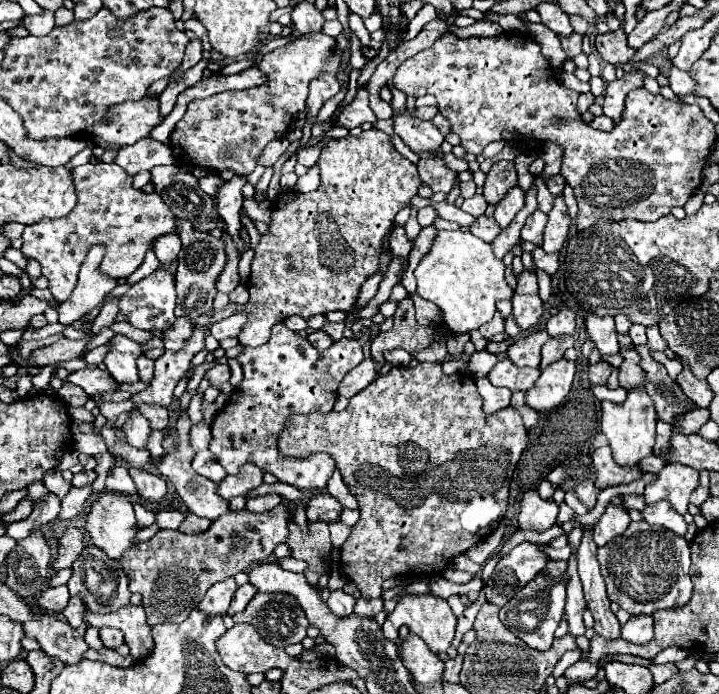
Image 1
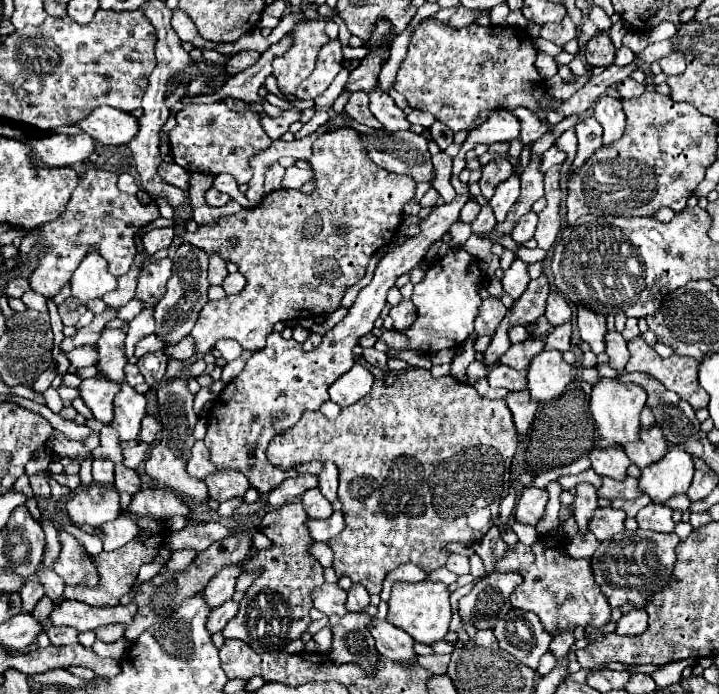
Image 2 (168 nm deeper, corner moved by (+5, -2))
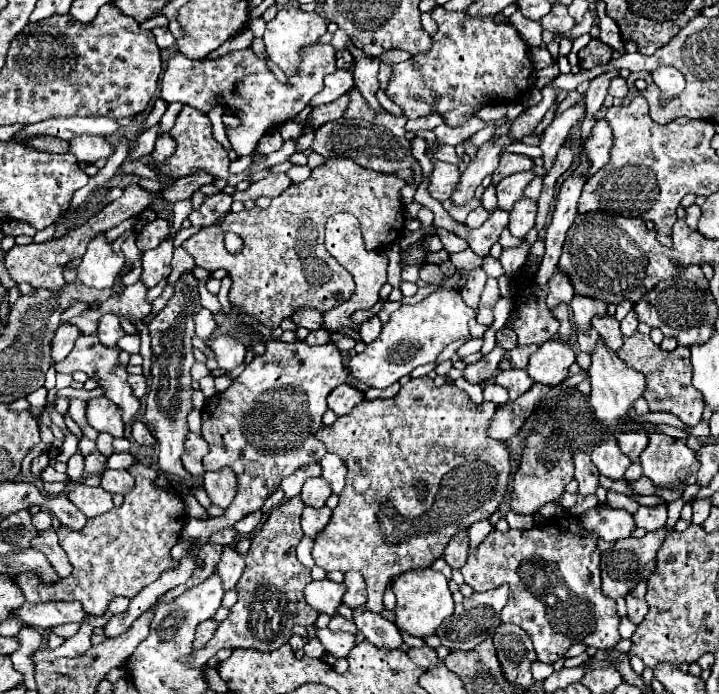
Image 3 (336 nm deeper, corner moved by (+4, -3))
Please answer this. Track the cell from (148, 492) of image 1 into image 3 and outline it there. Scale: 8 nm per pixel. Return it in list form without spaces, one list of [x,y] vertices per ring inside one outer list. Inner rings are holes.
[[[106,469],[102,473],[102,483],[100,483],[106,491],[112,493],[122,493],[126,495],[128,491],[132,491],[134,487],[134,477],[128,471],[120,471],[120,469]]]

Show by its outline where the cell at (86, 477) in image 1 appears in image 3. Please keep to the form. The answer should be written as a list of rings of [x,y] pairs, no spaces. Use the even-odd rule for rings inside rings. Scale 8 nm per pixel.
[[[46,467],[46,469],[42,471],[42,477],[40,477],[40,479],[42,479],[42,481],[62,481],[64,485],[72,485],[72,481],[68,479],[68,475],[54,471],[54,467]]]

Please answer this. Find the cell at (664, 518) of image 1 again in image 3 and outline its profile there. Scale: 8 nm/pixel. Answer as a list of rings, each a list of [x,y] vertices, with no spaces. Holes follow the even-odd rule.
[[[666,505],[640,507],[634,513],[634,521],[636,521],[636,527],[642,527],[646,531],[658,531],[666,527]]]

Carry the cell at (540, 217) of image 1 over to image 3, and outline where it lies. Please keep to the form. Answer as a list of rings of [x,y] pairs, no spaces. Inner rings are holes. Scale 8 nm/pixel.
[[[522,197],[514,209],[510,211],[510,233],[518,239],[524,239],[528,235],[528,231],[534,227],[534,219],[536,219],[536,203]]]

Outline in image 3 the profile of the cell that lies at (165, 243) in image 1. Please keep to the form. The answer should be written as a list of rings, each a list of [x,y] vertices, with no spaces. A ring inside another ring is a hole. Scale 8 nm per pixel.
[[[156,219],[156,221],[148,223],[140,231],[140,235],[136,239],[136,245],[138,245],[140,251],[148,251],[148,249],[158,247],[168,237],[170,237],[170,225],[168,225],[168,221],[166,219]]]

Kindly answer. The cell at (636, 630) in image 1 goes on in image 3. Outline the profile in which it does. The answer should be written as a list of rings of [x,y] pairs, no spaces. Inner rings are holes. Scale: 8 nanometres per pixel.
[[[626,597],[626,605],[628,605],[628,619],[638,625],[644,621],[646,613],[648,613],[648,607],[646,607],[646,601],[644,599],[634,599],[634,597]]]

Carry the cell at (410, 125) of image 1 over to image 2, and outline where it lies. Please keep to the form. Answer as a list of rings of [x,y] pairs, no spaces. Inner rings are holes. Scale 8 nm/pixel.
[[[375,88],[369,92],[369,110],[371,114],[385,126],[387,132],[399,132],[409,130],[409,122],[405,120],[403,110],[399,110],[393,102],[393,98],[383,92],[381,88]]]

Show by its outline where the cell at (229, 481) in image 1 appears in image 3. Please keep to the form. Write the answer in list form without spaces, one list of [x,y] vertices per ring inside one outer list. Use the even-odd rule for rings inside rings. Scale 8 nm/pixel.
[[[222,467],[218,471],[204,473],[204,491],[208,493],[214,505],[226,509],[238,491],[236,473],[232,473],[230,467]]]

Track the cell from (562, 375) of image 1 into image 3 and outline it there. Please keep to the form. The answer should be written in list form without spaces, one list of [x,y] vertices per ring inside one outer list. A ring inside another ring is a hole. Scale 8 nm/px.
[[[552,339],[538,347],[538,351],[530,357],[526,371],[534,383],[556,387],[570,375],[568,367],[574,363],[574,359],[576,353],[572,351],[570,345]]]

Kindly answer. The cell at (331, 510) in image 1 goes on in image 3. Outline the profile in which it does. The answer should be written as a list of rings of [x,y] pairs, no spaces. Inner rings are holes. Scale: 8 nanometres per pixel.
[[[318,477],[318,479],[308,479],[308,481],[304,483],[300,497],[302,497],[304,505],[314,507],[314,509],[322,509],[324,503],[326,503],[326,499],[330,497],[330,493],[332,493],[332,491],[330,491],[328,483],[324,483],[324,479]]]

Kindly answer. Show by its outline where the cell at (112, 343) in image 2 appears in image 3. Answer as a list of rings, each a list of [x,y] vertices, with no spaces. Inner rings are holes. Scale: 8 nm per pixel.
[[[104,315],[100,319],[100,325],[98,325],[98,337],[100,337],[100,343],[106,345],[106,347],[116,347],[118,345],[118,339],[124,337],[124,329],[120,327],[120,321],[116,315]]]

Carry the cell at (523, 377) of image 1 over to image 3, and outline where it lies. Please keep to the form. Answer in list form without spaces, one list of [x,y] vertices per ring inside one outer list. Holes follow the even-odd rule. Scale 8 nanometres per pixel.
[[[508,369],[508,371],[498,371],[494,377],[496,385],[502,385],[504,389],[508,389],[510,399],[514,401],[518,399],[522,393],[526,393],[532,387],[532,379],[528,377],[528,373],[524,369]]]

